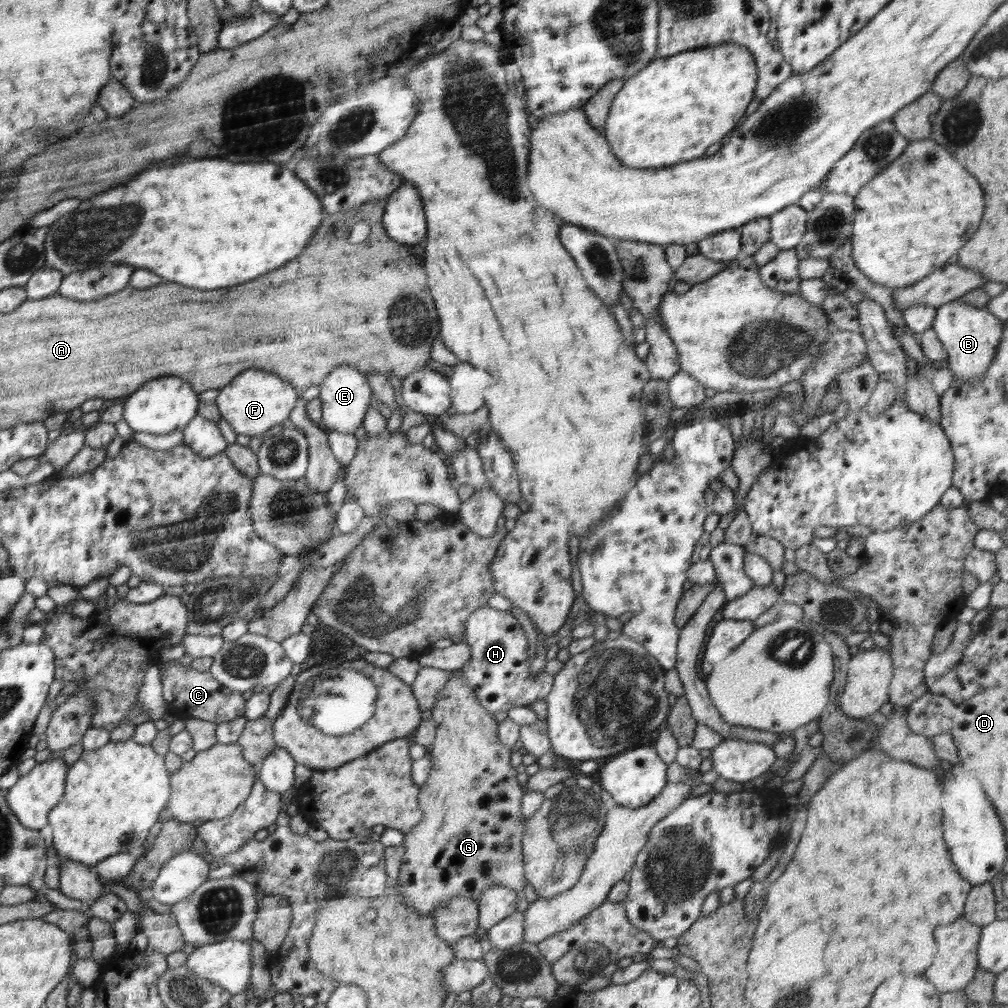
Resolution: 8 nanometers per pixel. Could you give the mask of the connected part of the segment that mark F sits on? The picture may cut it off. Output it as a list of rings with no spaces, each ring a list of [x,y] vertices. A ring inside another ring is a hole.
[[[244,370],[232,386],[219,389],[215,403],[222,419],[227,420],[230,427],[238,434],[248,437],[264,435],[268,428],[280,424],[290,418],[291,410],[295,408],[297,389],[280,375],[262,370]]]

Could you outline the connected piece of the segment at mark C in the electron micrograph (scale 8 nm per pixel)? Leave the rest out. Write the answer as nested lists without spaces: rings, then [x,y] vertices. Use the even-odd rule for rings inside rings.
[[[170,661],[167,664],[161,672],[161,685],[167,712],[174,715],[176,719],[184,721],[200,719],[219,725],[244,717],[246,713],[247,701],[244,700],[241,692],[224,686],[224,683],[216,679],[210,671],[200,672],[180,661]]]

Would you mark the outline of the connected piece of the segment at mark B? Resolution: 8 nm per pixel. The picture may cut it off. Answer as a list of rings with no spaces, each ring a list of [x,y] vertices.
[[[958,300],[937,307],[932,329],[936,331],[948,353],[945,365],[953,372],[954,379],[968,382],[981,375],[991,365],[1002,338],[1003,323],[985,307],[975,307]]]

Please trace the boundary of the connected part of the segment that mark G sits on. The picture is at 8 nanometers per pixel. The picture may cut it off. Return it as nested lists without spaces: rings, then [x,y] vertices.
[[[460,670],[455,671],[450,676],[448,682],[446,682],[442,690],[438,693],[435,707],[430,711],[429,717],[437,724],[436,736],[432,743],[434,748],[432,748],[432,753],[427,754],[431,758],[432,768],[428,780],[419,787],[418,804],[423,812],[422,820],[410,832],[405,833],[405,839],[403,840],[402,845],[405,848],[405,853],[402,861],[403,865],[398,875],[398,895],[403,898],[404,906],[408,906],[410,910],[414,910],[420,916],[427,917],[430,917],[438,906],[444,906],[447,900],[454,897],[470,897],[476,901],[482,894],[482,891],[486,890],[486,887],[490,885],[505,886],[522,895],[522,890],[528,883],[524,876],[523,852],[521,851],[521,840],[525,831],[525,818],[521,811],[521,800],[525,792],[516,779],[516,775],[518,774],[516,768],[510,765],[512,748],[500,742],[498,738],[497,730],[499,723],[494,720],[490,713],[482,708],[478,697],[472,688],[470,688],[467,678],[461,675]]]

